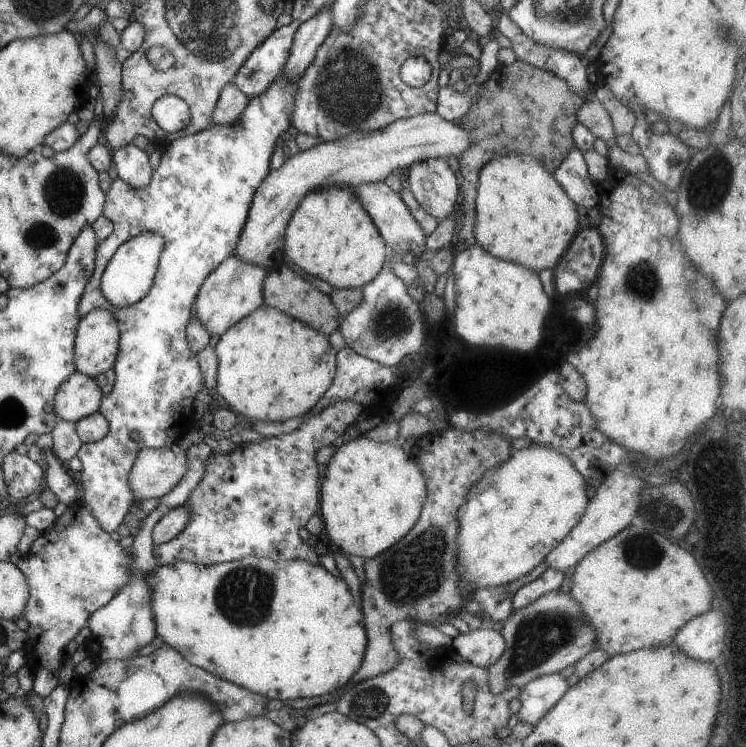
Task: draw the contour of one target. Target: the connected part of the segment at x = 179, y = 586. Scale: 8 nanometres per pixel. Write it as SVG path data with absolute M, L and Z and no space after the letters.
M246 556L234 561L225 561L222 563L212 564L212 565L198 565L197 563L190 563L187 561L177 561L173 565L159 565L157 566L144 578L146 584L150 587L152 593L150 594L150 607L152 610L152 615L156 624L156 634L161 636L162 640L167 643L171 648L174 648L189 664L193 666L202 668L212 675L218 676L220 679L225 679L226 681L232 682L237 686L246 688L249 692L254 692L255 694L261 695L269 700L293 700L294 698L311 698L312 696L321 696L321 694L333 693L335 690L339 690L343 685L345 685L348 680L352 677L352 674L359 668L361 664L365 647L366 647L366 630L363 626L363 613L361 612L361 605L355 604L353 602L353 597L347 583L341 578L332 575L327 572L326 568L323 568L319 563L311 564L308 560L286 560L286 561L272 561L267 557L258 556Z

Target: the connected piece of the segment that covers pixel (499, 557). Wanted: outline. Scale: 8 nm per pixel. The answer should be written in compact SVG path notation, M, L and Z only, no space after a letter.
M543 445L525 446L522 449L511 449L510 457L504 460L503 463L488 468L481 478L473 483L473 486L467 491L466 501L458 508L457 522L459 522L459 530L457 530L457 538L455 538L455 556L456 556L456 571L460 576L460 583L465 590L475 590L475 588L481 588L484 586L497 586L505 585L507 583L517 580L517 578L523 576L529 572L534 566L538 565L546 554L555 548L556 544L559 544L563 537L577 524L577 521L583 516L586 504L588 503L587 497L585 497L585 480L584 476L574 467L572 460L567 458L563 453L557 452L551 447Z

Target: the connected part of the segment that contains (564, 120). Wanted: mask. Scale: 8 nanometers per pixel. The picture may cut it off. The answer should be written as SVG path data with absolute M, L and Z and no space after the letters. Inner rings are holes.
M521 59L515 60L515 62L511 64L497 64L497 66L492 70L491 74L487 77L487 79L480 84L478 93L471 99L469 108L458 118L457 122L462 129L465 129L468 132L468 137L470 138L470 143L467 145L466 149L463 149L457 156L459 163L459 172L463 177L461 181L461 185L459 187L459 192L461 192L462 205L463 205L463 214L461 214L461 229L456 233L456 238L458 243L461 244L461 248L472 247L477 244L474 237L474 196L476 195L476 182L478 181L478 174L480 168L491 159L495 157L502 157L503 155L507 155L509 153L517 153L524 156L532 156L535 157L543 166L544 169L547 169L550 173L552 173L561 163L562 160L568 155L570 150L574 149L574 140L572 137L573 127L577 124L576 120L576 108L583 104L584 99L578 97L574 91L568 88L566 85L566 81L563 79L557 78L548 72L542 71L541 69L535 68L526 62L523 62Z

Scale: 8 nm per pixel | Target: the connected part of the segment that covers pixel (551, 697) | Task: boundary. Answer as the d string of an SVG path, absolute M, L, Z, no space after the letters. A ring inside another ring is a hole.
M559 673L544 674L527 681L517 696L520 702L520 710L515 714L517 723L536 725L568 688Z

